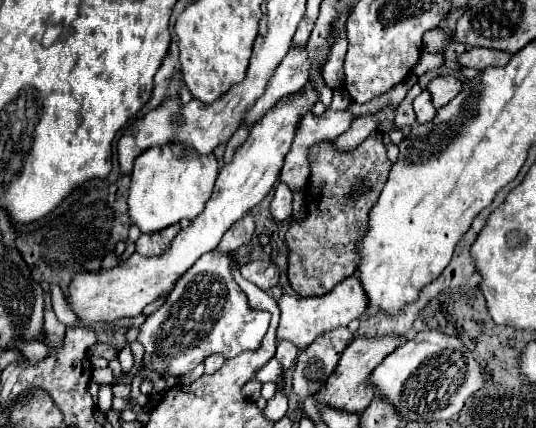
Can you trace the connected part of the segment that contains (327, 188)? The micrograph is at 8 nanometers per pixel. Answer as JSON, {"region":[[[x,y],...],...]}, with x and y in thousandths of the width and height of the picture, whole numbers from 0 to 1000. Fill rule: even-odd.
{"region":[[[698,304],[668,346],[634,355],[616,327],[578,346],[578,435],[567,449],[571,509],[534,542],[537,654],[560,692],[604,692],[668,621],[660,575],[675,556],[687,491],[705,472],[731,379],[720,364],[713,308]]]}

